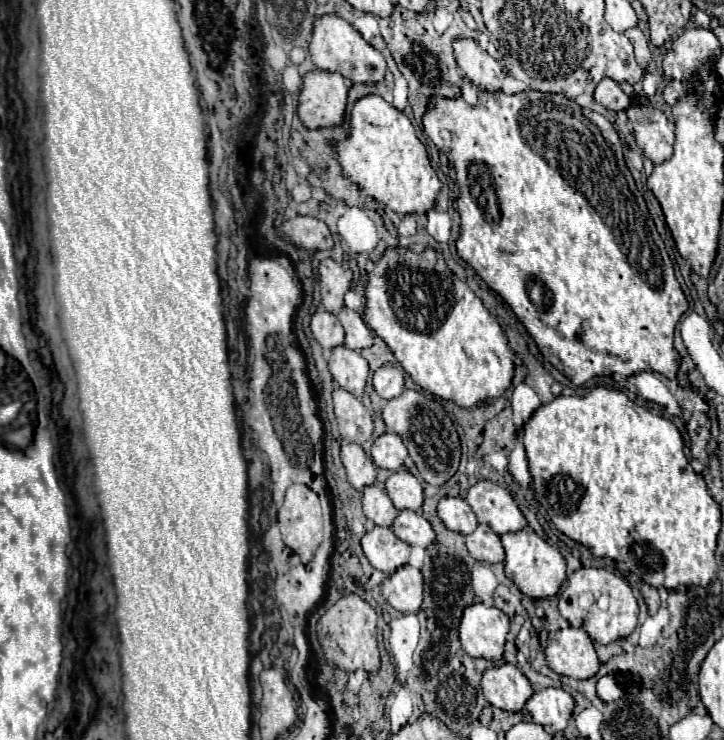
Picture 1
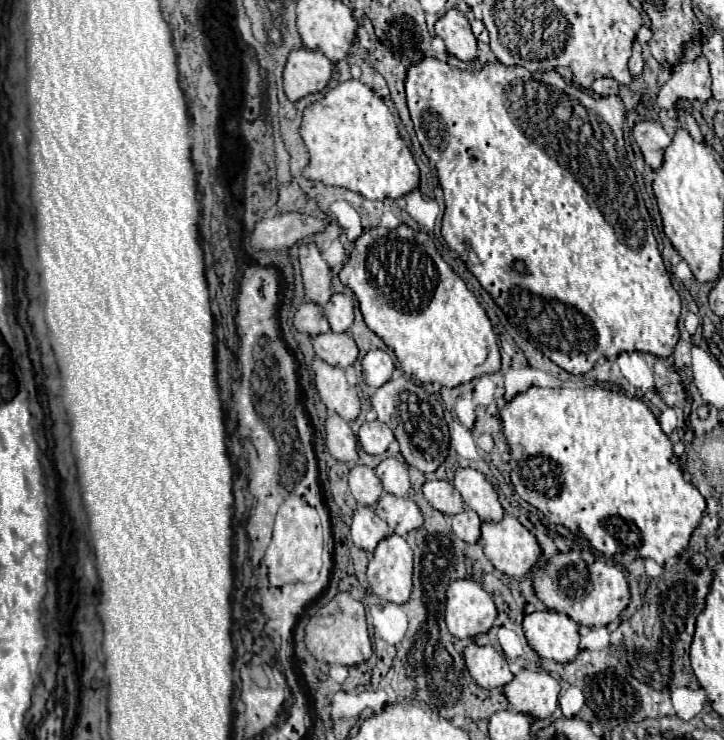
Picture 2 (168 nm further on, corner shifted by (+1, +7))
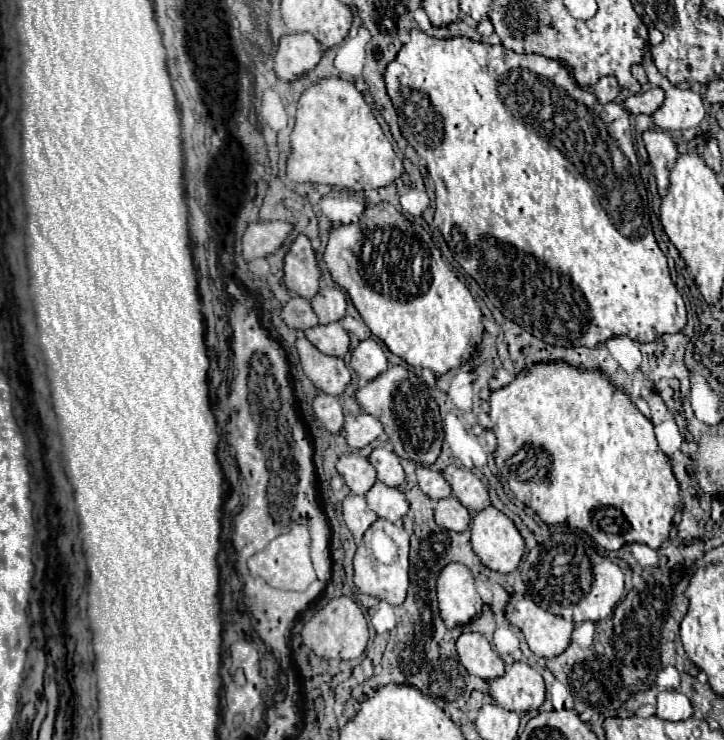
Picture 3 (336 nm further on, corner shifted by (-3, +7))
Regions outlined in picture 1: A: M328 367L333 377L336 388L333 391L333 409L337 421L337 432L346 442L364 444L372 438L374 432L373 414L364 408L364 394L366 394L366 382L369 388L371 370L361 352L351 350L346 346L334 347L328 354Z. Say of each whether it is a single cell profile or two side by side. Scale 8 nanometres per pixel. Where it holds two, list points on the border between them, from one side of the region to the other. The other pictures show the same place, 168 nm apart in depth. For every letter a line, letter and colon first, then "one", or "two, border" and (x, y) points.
A: two, border (336, 386), (348, 390), (363, 400)

